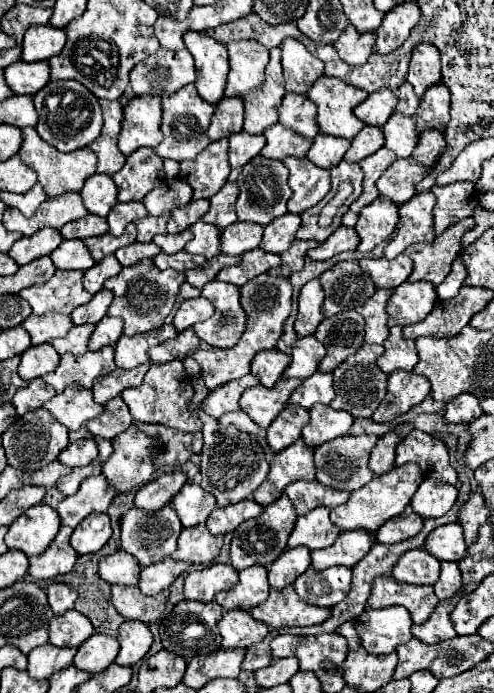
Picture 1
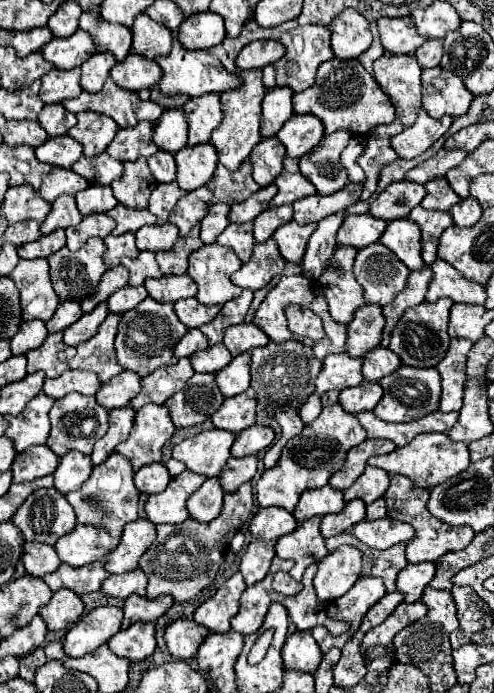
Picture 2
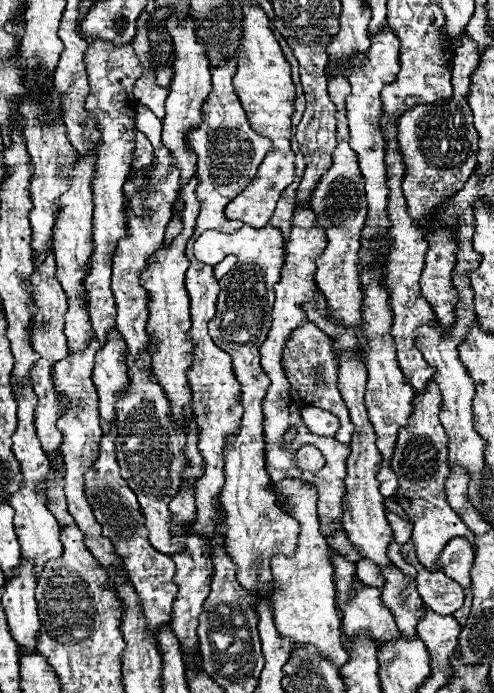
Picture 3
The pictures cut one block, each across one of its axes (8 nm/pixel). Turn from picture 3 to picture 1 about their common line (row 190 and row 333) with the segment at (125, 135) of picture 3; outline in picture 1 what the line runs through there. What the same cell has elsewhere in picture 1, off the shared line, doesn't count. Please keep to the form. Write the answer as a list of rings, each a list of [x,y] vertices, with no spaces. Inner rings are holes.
[[[104,316],[98,324],[96,324],[96,330],[90,338],[90,350],[100,350],[104,346],[114,346],[118,342],[118,338],[122,336],[122,322],[120,318],[110,318],[110,316]]]

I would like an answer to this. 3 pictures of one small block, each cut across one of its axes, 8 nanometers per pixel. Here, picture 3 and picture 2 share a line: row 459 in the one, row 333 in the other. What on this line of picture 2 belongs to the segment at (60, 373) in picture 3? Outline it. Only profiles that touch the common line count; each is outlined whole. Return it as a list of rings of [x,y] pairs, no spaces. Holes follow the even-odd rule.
[[[102,302],[90,314],[84,314],[78,322],[74,322],[72,326],[68,326],[68,330],[64,330],[64,344],[78,346],[80,342],[86,342],[96,334],[106,316],[108,316],[108,306],[106,302]]]

